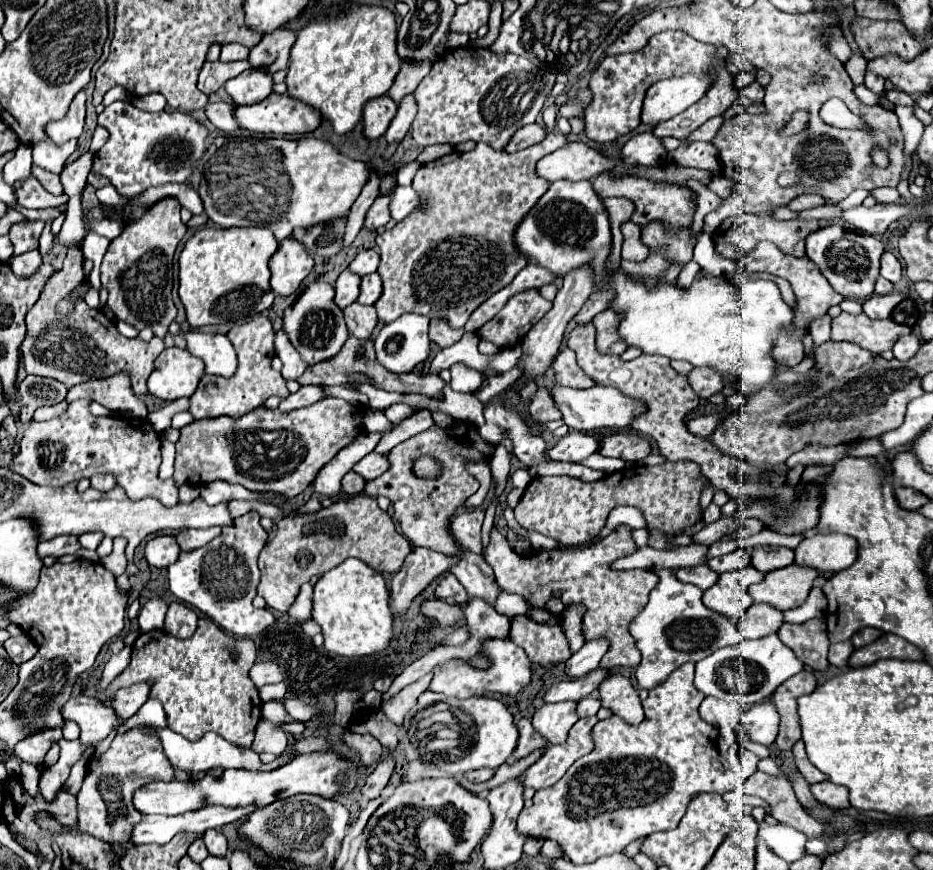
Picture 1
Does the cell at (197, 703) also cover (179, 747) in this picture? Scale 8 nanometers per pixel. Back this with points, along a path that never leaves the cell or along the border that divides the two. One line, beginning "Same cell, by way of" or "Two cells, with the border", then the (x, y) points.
Two cells, with the border (167, 728), (179, 733), (191, 742), (199, 741), (206, 733), (214, 732), (224, 736), (224, 739), (236, 745), (251, 747)

